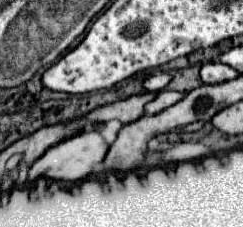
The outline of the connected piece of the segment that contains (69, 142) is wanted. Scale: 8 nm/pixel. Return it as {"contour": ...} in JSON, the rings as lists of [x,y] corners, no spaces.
{"contour":[[[85,129],[73,137],[67,137],[65,141],[59,141],[49,151],[45,151],[43,157],[39,157],[31,165],[31,169],[27,173],[27,183],[35,181],[39,177],[47,177],[47,179],[55,179],[55,181],[79,181],[97,169],[97,165],[105,157],[107,149],[109,149],[109,145],[103,141],[103,137],[95,129]]]}

